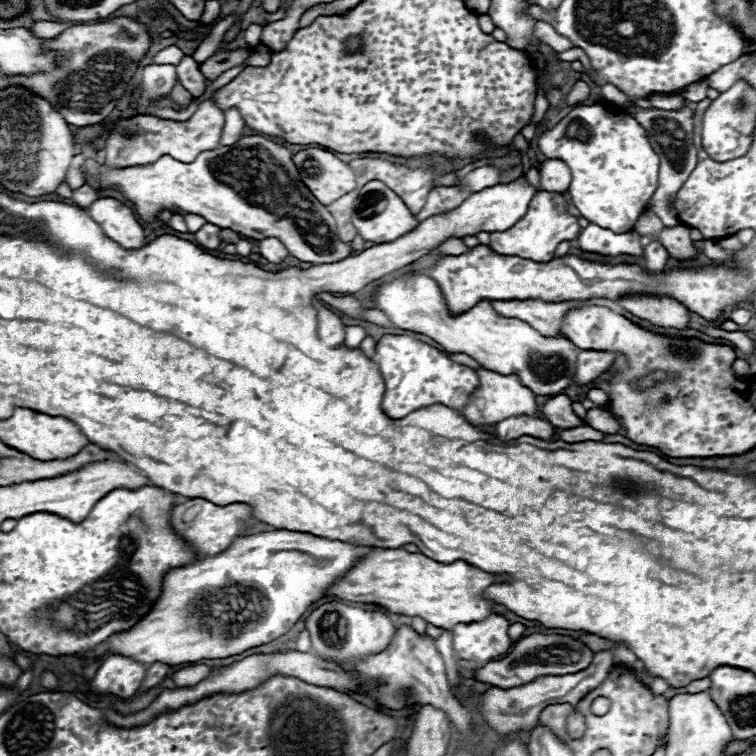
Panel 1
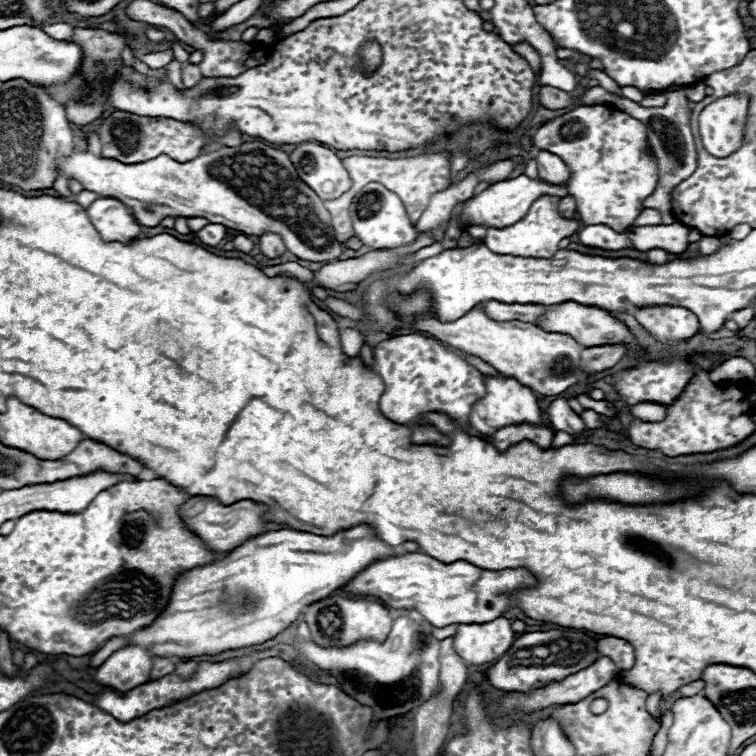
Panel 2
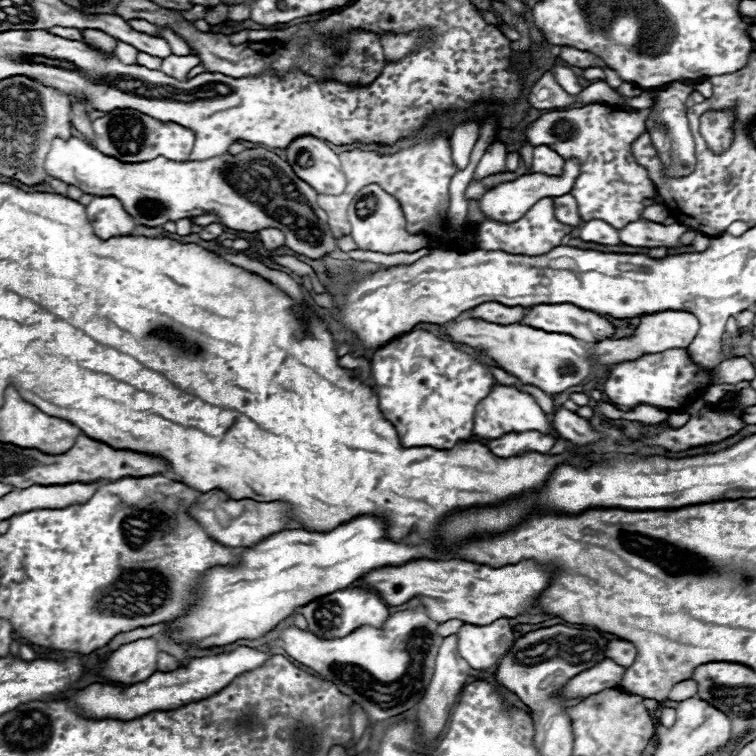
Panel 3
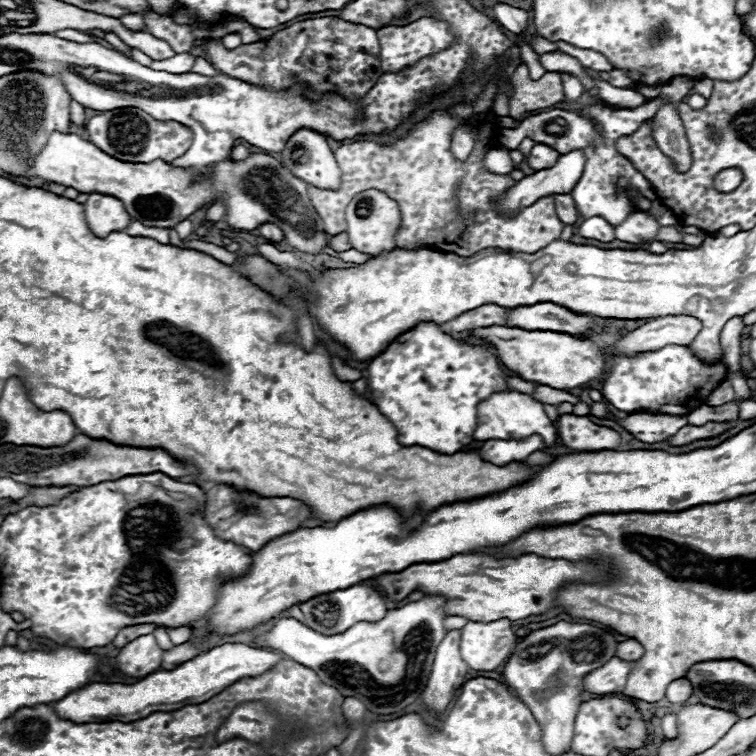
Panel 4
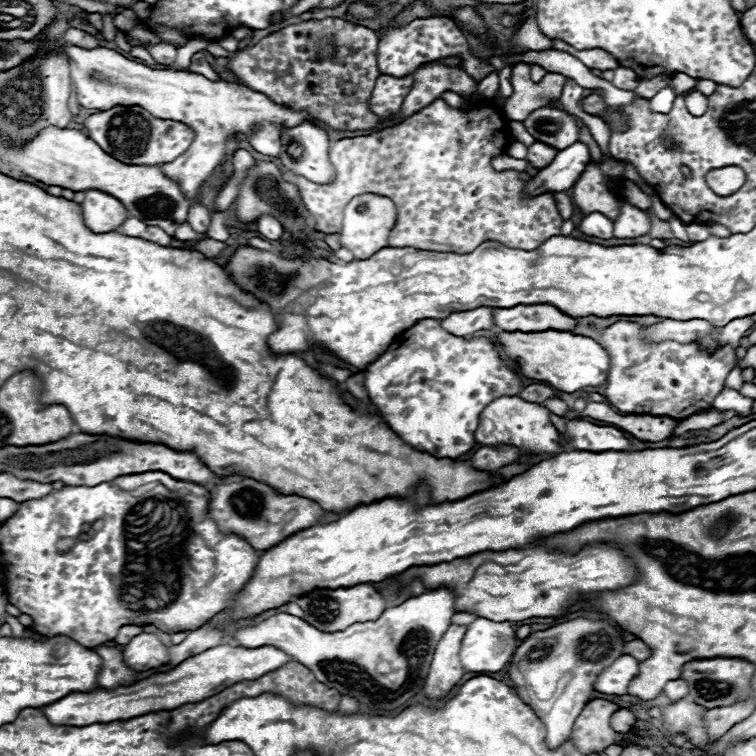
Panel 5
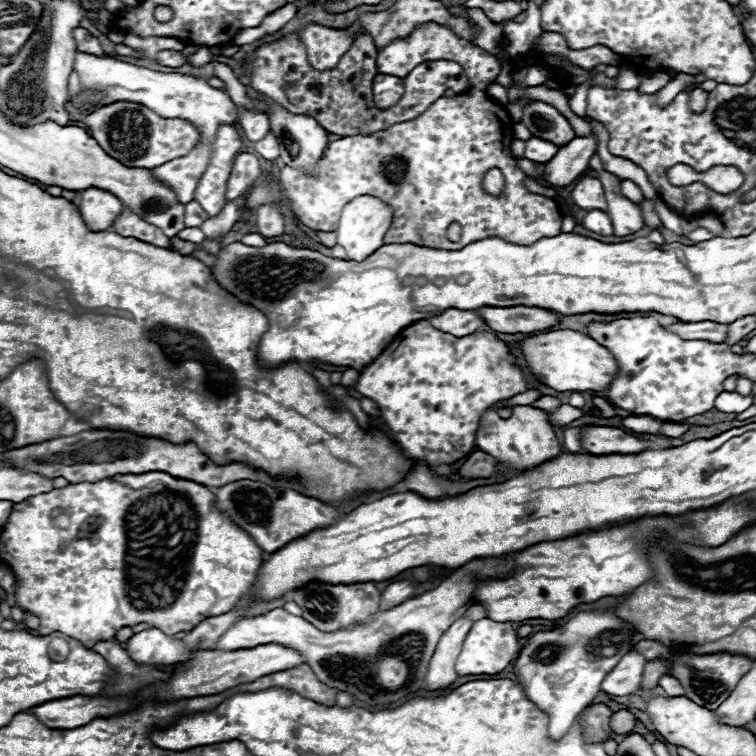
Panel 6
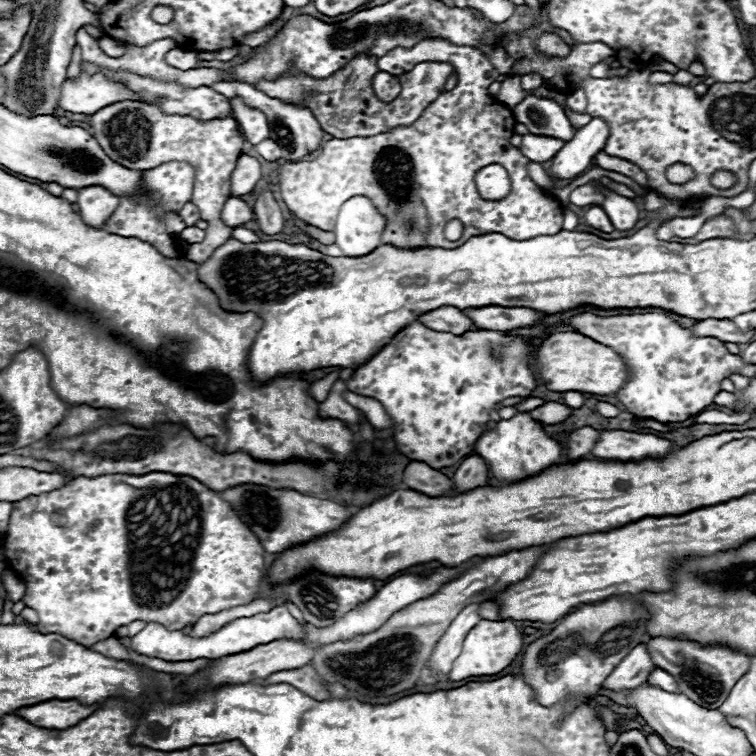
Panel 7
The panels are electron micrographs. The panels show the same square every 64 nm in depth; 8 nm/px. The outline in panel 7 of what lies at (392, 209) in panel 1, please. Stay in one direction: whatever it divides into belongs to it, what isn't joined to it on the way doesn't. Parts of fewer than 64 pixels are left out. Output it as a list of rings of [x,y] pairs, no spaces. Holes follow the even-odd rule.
[[[350,198],[344,206],[340,206],[334,228],[334,244],[344,256],[364,256],[380,246],[384,224],[384,216],[368,198]]]

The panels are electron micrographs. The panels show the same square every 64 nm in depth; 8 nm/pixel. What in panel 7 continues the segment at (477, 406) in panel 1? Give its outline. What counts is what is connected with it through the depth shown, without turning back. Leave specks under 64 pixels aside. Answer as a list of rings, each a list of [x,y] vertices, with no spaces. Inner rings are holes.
[[[528,412],[516,414],[510,420],[500,420],[496,424],[496,430],[486,430],[474,448],[476,454],[480,454],[488,462],[488,470],[496,480],[502,484],[514,484],[524,478],[532,478],[540,474],[542,470],[560,464],[562,448],[556,440],[552,440],[544,428],[542,422],[536,422],[530,418]]]

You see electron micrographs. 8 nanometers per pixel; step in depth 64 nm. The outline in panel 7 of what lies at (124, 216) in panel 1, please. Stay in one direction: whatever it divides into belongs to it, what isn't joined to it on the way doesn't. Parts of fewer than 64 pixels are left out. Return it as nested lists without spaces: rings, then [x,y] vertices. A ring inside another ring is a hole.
[[[86,186],[78,190],[76,204],[80,208],[82,220],[92,228],[100,228],[108,220],[108,216],[116,210],[118,196],[102,186]]]

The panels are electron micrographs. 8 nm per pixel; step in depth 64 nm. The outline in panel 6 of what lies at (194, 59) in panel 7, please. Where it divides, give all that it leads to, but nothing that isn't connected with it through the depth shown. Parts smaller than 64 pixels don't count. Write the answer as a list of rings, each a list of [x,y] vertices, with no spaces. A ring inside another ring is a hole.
[[[164,50],[164,52],[160,52],[160,54],[158,54],[158,58],[160,58],[162,66],[180,68],[180,66],[184,66],[184,64],[188,64],[188,62],[190,62],[192,54],[190,54],[190,56],[182,56],[182,52],[176,52],[176,50]]]

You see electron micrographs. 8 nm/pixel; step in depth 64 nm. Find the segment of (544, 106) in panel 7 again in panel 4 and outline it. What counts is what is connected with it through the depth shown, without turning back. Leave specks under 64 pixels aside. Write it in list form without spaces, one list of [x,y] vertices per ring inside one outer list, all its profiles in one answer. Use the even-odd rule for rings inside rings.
[[[656,96],[656,98],[648,100],[644,106],[634,108],[634,110],[612,108],[612,106],[606,106],[606,104],[584,108],[582,110],[584,116],[592,116],[592,118],[596,118],[600,122],[602,138],[596,134],[594,126],[584,116],[580,116],[576,112],[560,110],[560,108],[550,108],[550,110],[544,110],[540,114],[534,114],[534,116],[528,116],[526,120],[522,120],[518,130],[504,128],[500,132],[500,144],[504,148],[512,148],[514,150],[514,148],[520,146],[524,136],[530,136],[534,142],[544,142],[546,146],[552,146],[560,154],[566,154],[566,152],[576,150],[576,148],[582,148],[586,152],[586,166],[584,166],[584,172],[582,172],[580,180],[576,182],[576,186],[570,192],[572,198],[574,198],[574,204],[576,204],[580,216],[584,216],[584,218],[602,216],[604,220],[612,222],[612,226],[618,226],[632,210],[636,210],[636,204],[628,198],[628,192],[626,192],[630,186],[636,188],[642,196],[646,196],[650,200],[656,200],[658,196],[656,196],[656,190],[652,188],[652,184],[632,166],[632,162],[616,152],[614,142],[620,136],[632,134],[644,120],[652,118],[656,114],[656,110],[664,102],[666,102],[666,98]]]

